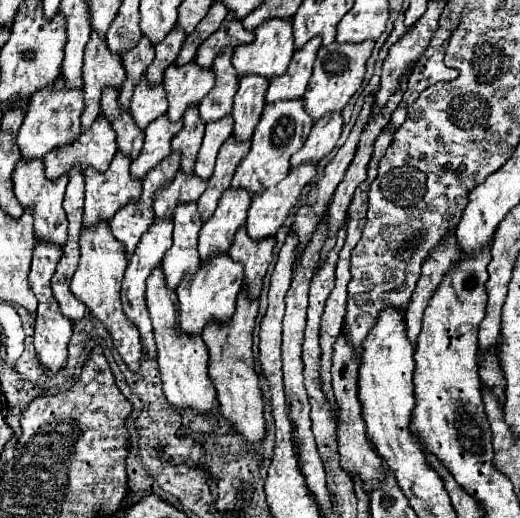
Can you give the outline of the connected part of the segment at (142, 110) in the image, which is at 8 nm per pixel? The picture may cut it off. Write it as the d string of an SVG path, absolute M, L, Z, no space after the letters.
M144 78L140 80L138 88L134 90L134 96L132 96L132 104L130 104L130 114L136 122L136 126L140 130L146 130L146 126L150 122L154 122L156 118L164 116L166 114L166 92L162 86L154 86L150 88Z

